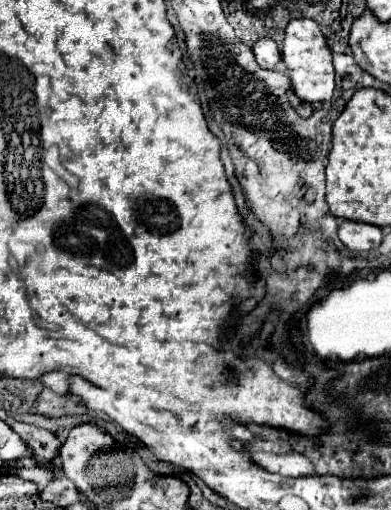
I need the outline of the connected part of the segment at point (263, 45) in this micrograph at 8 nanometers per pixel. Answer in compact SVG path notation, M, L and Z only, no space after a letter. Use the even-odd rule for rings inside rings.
M260 37L254 43L252 51L254 51L254 57L256 57L258 65L262 65L264 69L276 69L276 63L280 61L280 49L272 39Z

